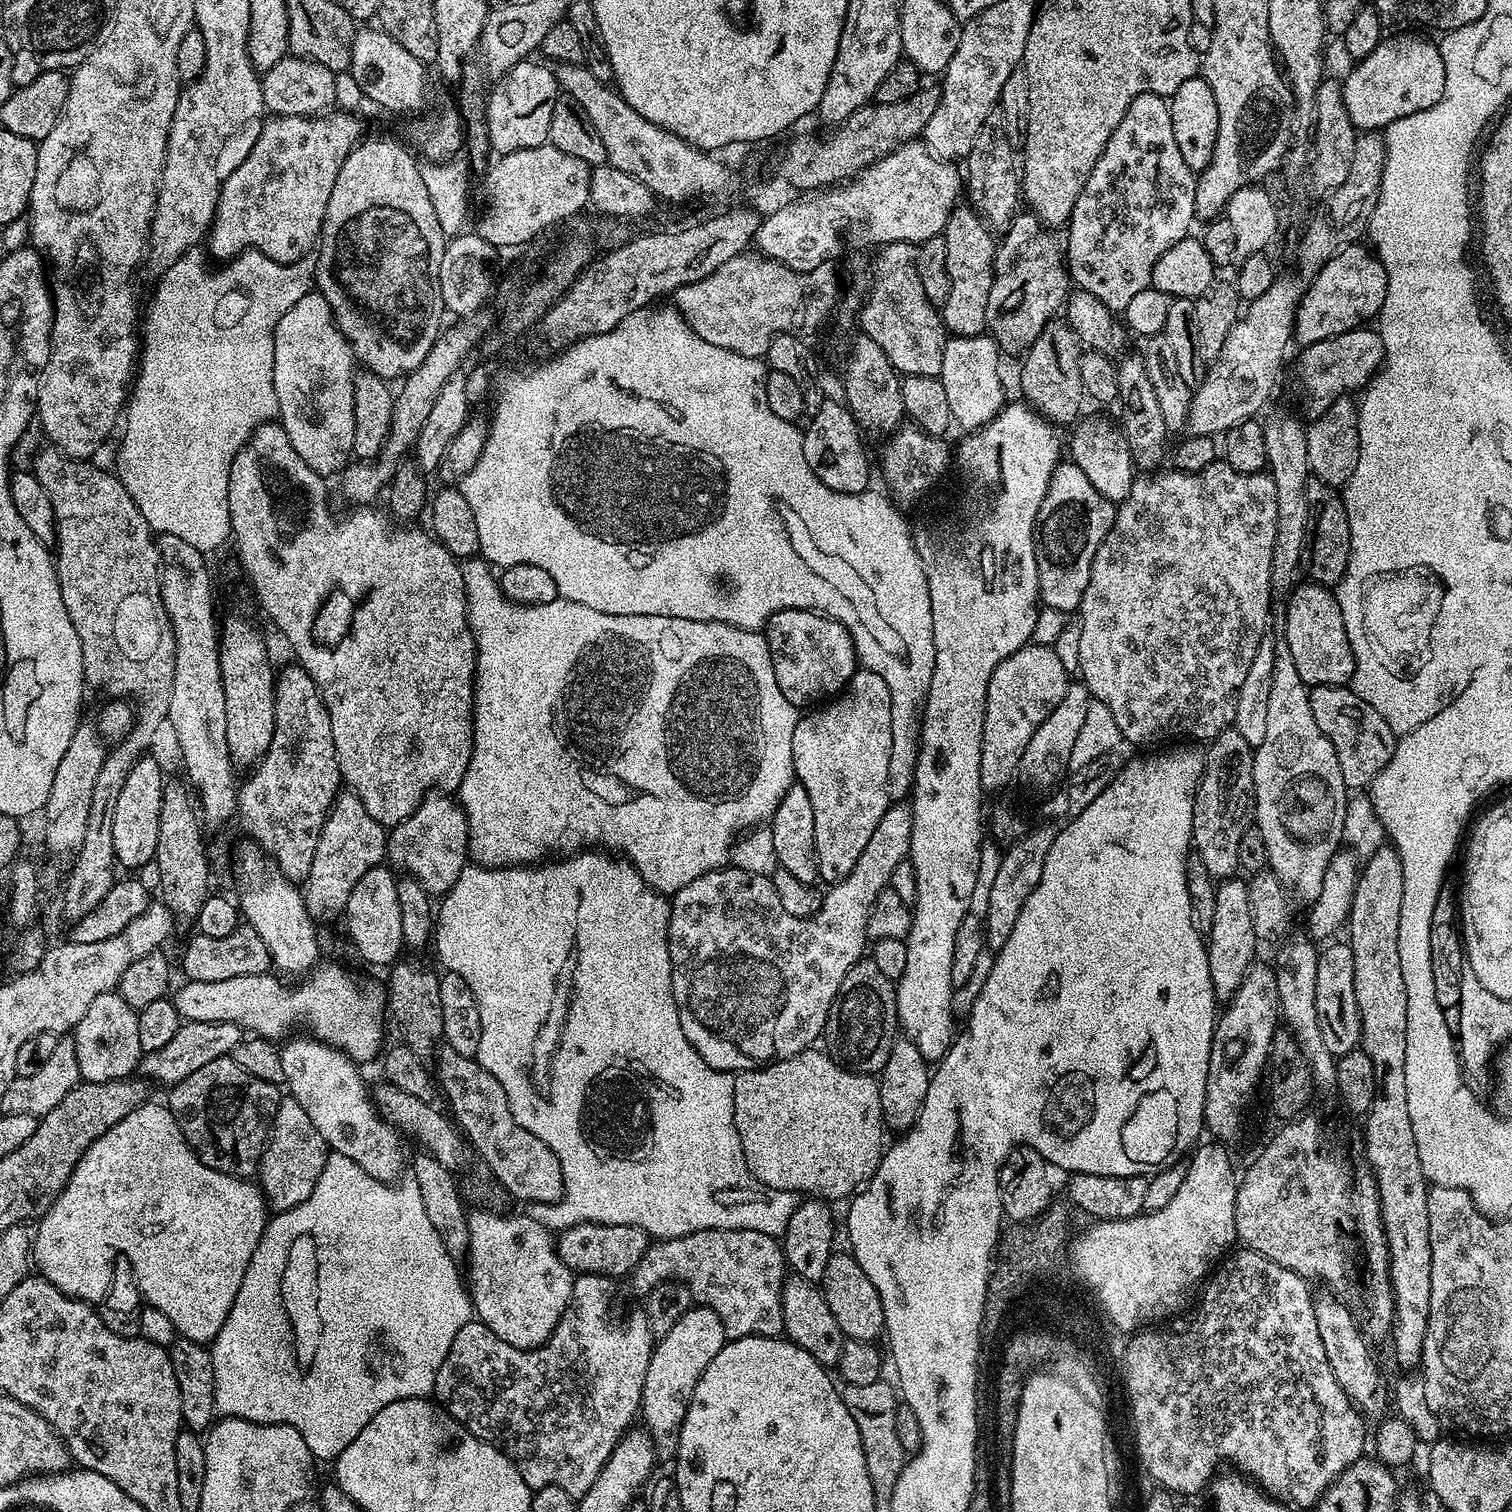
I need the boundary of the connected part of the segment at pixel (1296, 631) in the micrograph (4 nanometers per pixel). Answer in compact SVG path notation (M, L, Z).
M1313 582L1305 583L1297 583L1287 597L1288 613L1282 638L1290 646L1290 654L1294 657L1294 667L1298 669L1298 675L1302 677L1304 684L1312 688L1347 685L1354 674L1354 654L1350 650L1350 638L1342 620L1342 610L1336 601L1336 593L1331 587L1324 587Z

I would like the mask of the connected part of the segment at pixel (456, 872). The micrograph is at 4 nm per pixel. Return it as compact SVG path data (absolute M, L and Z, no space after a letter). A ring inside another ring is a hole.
M440 794L425 796L424 801L414 810L414 814L410 814L410 818L406 818L388 832L386 860L397 873L408 878L415 878L433 897L440 898L445 892L449 892L454 882L458 882L470 857L468 855L468 823L463 806L453 797L451 800L448 796L436 795Z

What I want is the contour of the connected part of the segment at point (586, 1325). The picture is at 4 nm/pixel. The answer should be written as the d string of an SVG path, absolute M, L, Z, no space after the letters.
M577 1275L572 1281L572 1297L558 1326L550 1334L548 1342L540 1344L537 1348L510 1346L510 1342L502 1342L502 1338L498 1338L498 1334L494 1334L494 1330L490 1330L485 1324L480 1323L479 1319L473 1318L466 1326L462 1326L462 1330L458 1330L458 1335L454 1338L454 1346L450 1346L450 1354L446 1354L446 1358L438 1370L434 1389L435 1399L437 1401L444 1400L440 1401L443 1407L459 1424L464 1424L466 1430L470 1430L470 1434L482 1438L487 1444L494 1446L502 1454L506 1454L506 1458L510 1458L510 1462L514 1462L518 1474L522 1474L528 1488L535 1490L546 1486L558 1486L562 1490L566 1490L566 1494L570 1494L573 1498L584 1496L586 1490L590 1490L590 1486L594 1486L602 1466L610 1458L616 1443L622 1439L625 1432L633 1427L632 1419L637 1419L642 1398L642 1386L646 1382L646 1370L650 1366L654 1341L650 1334L650 1326L646 1322L646 1314L642 1310L636 1310L629 1316L622 1317L621 1320L612 1313L612 1303L616 1300L616 1284L617 1281L611 1276Z

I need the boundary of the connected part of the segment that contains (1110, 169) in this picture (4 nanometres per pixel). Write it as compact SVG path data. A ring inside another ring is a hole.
M1153 92L1142 94L1134 98L1134 102L1130 102L1130 110L1126 110L1126 118L1122 118L1122 122L1118 122L1118 130L1110 134L1110 142L1106 142L1106 150L1102 150L1082 194L1078 194L1078 202L1074 202L1072 218L1066 225L1066 263L1071 283L1081 292L1094 294L1094 298L1101 300L1116 314L1123 313L1124 308L1141 290L1149 288L1154 274L1154 262L1158 262L1158 258L1162 258L1162 254L1166 254L1166 250L1170 250L1174 242L1182 242L1187 238L1193 231L1192 220L1197 219L1196 182L1198 176L1190 170L1190 166L1186 166L1181 152L1178 151L1178 142L1174 142L1174 126L1170 122L1168 105L1169 101L1165 97L1156 96Z

